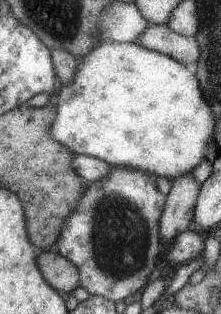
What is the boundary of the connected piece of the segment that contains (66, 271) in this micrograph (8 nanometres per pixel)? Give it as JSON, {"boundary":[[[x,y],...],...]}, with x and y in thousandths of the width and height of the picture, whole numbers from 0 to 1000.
{"boundary":[[[253,793],[176,806],[181,854],[244,917],[281,936],[326,939],[348,914],[371,914],[367,860],[330,828],[303,825]]]}

